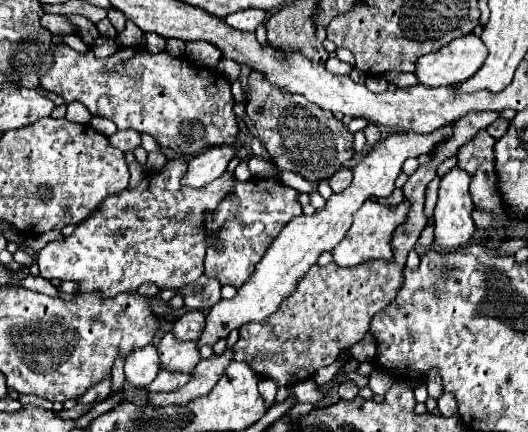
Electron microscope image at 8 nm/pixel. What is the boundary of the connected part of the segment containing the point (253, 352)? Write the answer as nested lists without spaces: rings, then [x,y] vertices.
[[[470,112],[458,122],[452,124],[452,138],[446,138],[446,142],[438,142],[438,146],[430,152],[430,162],[424,166],[418,166],[418,170],[408,178],[402,192],[404,198],[412,202],[410,214],[402,226],[394,232],[392,238],[392,250],[394,250],[394,262],[382,262],[382,260],[370,260],[362,266],[352,268],[340,268],[334,262],[328,266],[314,264],[304,276],[302,282],[296,286],[294,294],[290,298],[282,300],[282,306],[278,310],[256,324],[246,324],[240,328],[240,338],[236,342],[234,350],[224,350],[222,354],[212,354],[210,358],[204,358],[196,370],[190,382],[174,392],[162,392],[162,394],[150,394],[150,404],[154,406],[166,406],[166,404],[186,404],[198,396],[208,394],[222,374],[226,372],[226,366],[230,362],[244,362],[248,364],[260,378],[270,378],[278,384],[278,388],[290,388],[298,382],[308,380],[314,376],[314,372],[322,366],[330,366],[342,348],[348,348],[362,340],[364,332],[370,326],[370,320],[376,312],[386,308],[402,288],[404,268],[406,268],[406,256],[416,246],[416,240],[420,232],[426,226],[426,216],[422,212],[424,208],[424,192],[426,186],[436,178],[438,166],[456,154],[456,150],[474,138],[474,134],[486,126],[490,126],[494,120],[498,120],[498,112]]]

